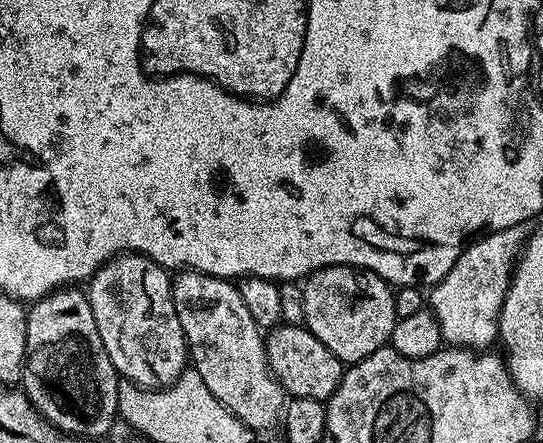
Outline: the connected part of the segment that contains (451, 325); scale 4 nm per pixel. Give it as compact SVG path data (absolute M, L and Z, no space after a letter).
M523 226L507 227L481 234L460 252L454 269L450 269L450 273L427 292L427 306L438 321L440 338L445 344L480 349L483 343L497 342L502 305L512 280L514 264L520 258L526 239L524 230Z

